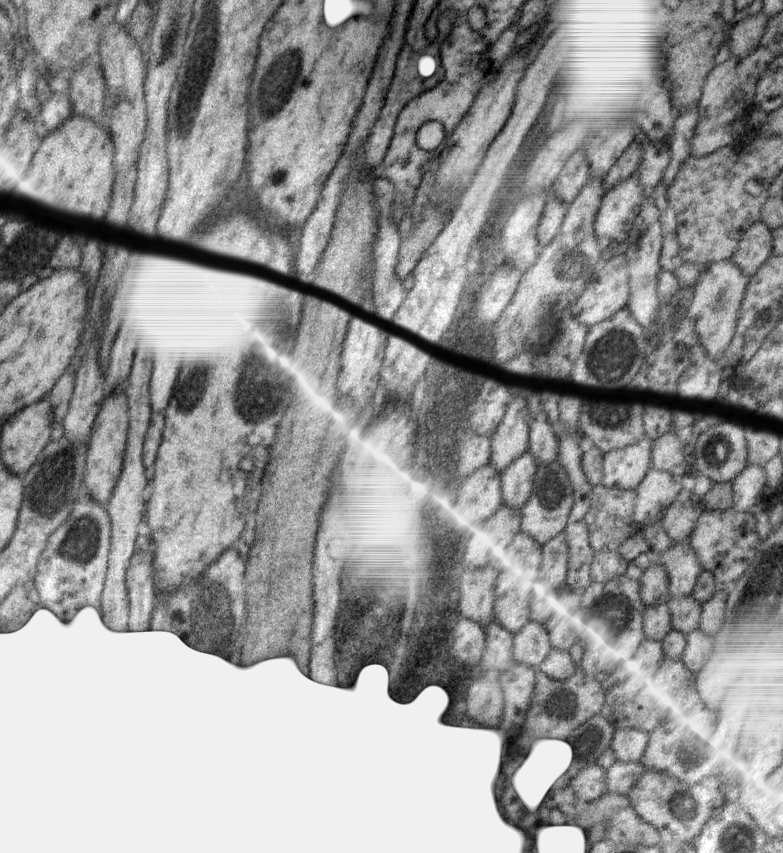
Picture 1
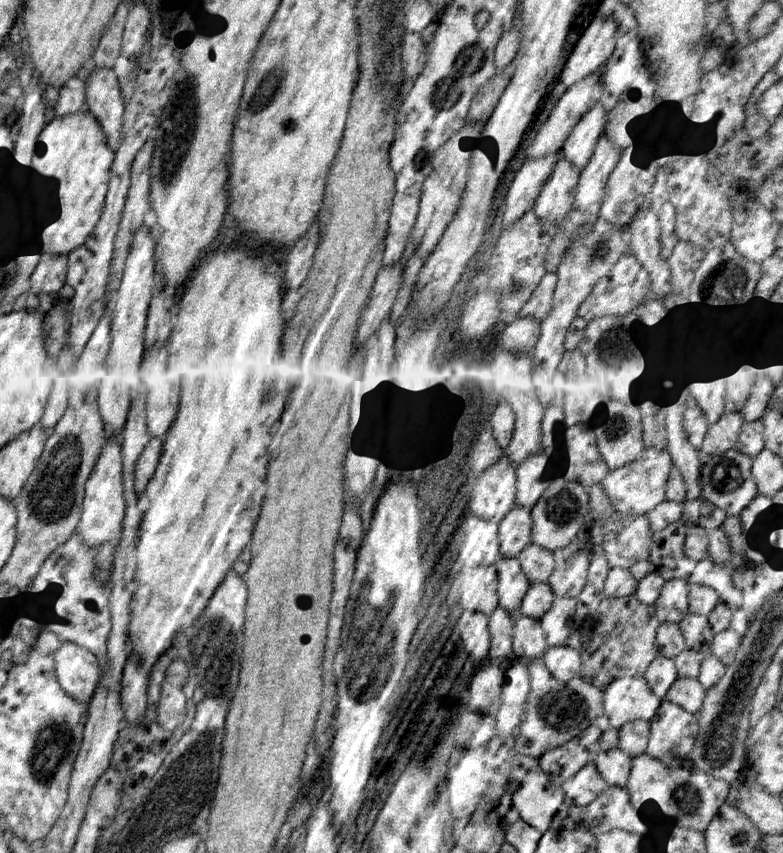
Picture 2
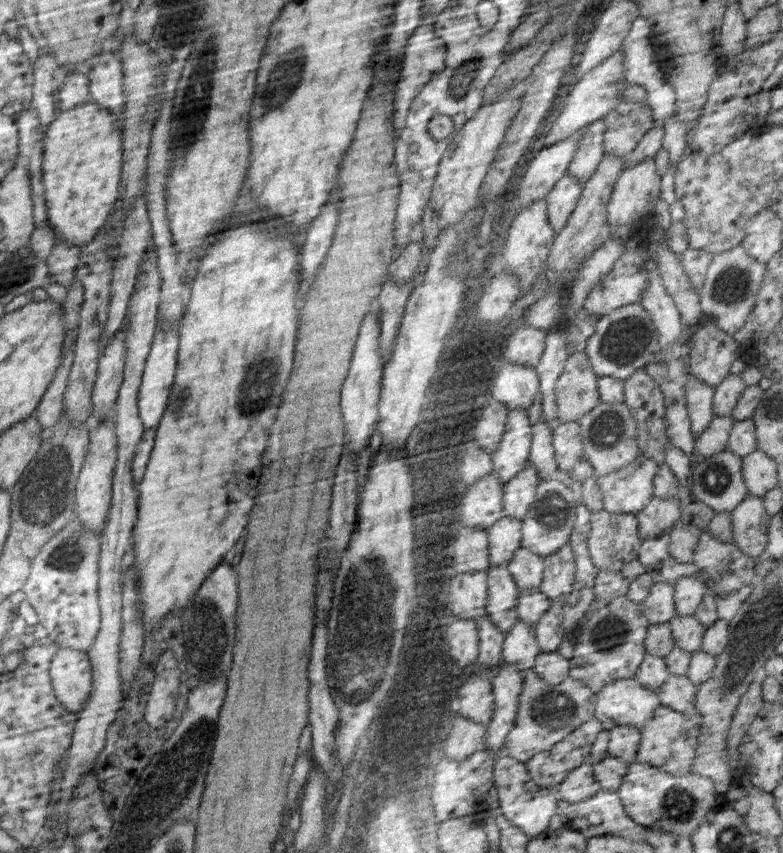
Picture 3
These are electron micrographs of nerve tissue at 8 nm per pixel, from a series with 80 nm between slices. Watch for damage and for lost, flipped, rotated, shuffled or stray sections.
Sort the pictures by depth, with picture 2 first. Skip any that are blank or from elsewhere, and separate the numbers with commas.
2, 3, 1

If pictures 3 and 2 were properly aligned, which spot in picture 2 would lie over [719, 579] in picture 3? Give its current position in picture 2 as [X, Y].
[728, 579]

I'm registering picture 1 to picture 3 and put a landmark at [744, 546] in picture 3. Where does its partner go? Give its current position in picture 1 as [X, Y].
[745, 520]

